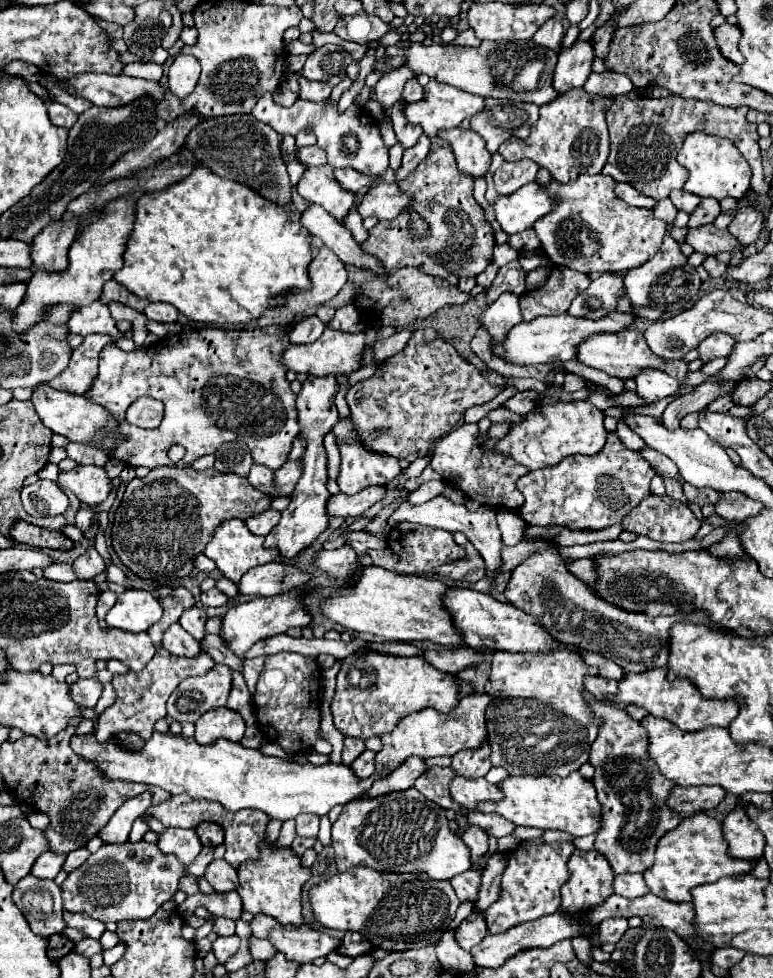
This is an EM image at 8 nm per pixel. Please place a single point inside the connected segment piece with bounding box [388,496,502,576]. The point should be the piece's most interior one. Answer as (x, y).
(480, 526)

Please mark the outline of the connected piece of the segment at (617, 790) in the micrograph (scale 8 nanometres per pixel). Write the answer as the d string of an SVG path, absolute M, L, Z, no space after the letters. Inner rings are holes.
M586 692L586 700L592 704L594 714L604 720L604 726L590 750L590 764L596 768L592 780L598 800L606 812L602 832L596 834L594 850L606 856L614 874L646 872L654 864L658 840L686 818L668 808L668 796L676 784L666 780L650 760L648 732L640 722L630 718L630 714L618 706L598 704L590 692Z

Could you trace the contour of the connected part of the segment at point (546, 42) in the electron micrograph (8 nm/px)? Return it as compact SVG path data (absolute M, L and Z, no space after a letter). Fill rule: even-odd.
M548 20L546 24L542 24L542 28L534 34L532 40L544 48L560 52L564 40L564 26L558 20Z

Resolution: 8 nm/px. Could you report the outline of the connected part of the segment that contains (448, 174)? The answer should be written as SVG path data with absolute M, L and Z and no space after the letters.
M444 146L430 152L412 174L398 182L398 186L402 188L402 192L414 196L414 212L418 212L428 224L430 234L420 240L414 238L408 232L408 212L394 220L378 222L368 232L370 236L366 238L362 248L378 256L388 274L394 274L404 266L414 266L438 278L448 278L452 272L458 278L468 278L478 276L492 262L492 248L496 244L492 226L490 222L486 222L482 208L472 196L474 182L464 172L458 172L452 148Z

